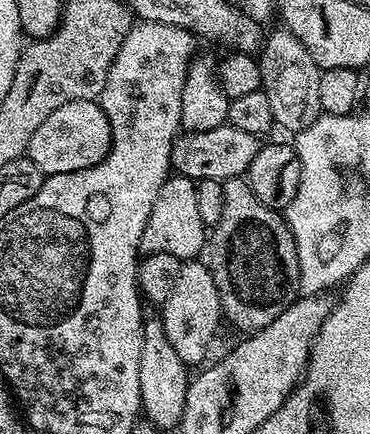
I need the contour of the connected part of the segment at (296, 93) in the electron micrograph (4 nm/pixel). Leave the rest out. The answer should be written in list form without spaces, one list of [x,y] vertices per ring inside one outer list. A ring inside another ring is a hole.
[[[278,28],[275,34],[267,33],[262,49],[257,55],[262,89],[266,91],[268,101],[272,103],[272,116],[275,127],[297,132],[308,128],[316,121],[323,110],[320,104],[320,78],[322,71],[308,56],[308,50],[285,28]]]

